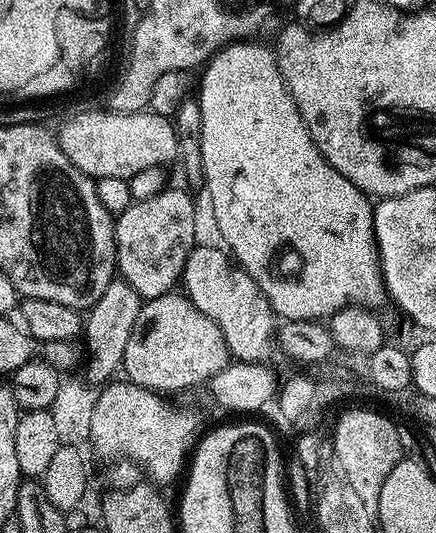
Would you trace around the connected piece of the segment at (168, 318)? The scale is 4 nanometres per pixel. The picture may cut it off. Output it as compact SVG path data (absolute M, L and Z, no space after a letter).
M173 290L153 300L143 301L137 322L126 342L122 372L128 375L125 377L133 384L149 388L152 392L172 394L168 392L180 392L183 388L194 387L195 384L207 385L229 363L230 349L222 330L202 310L198 310L198 306L187 295Z

